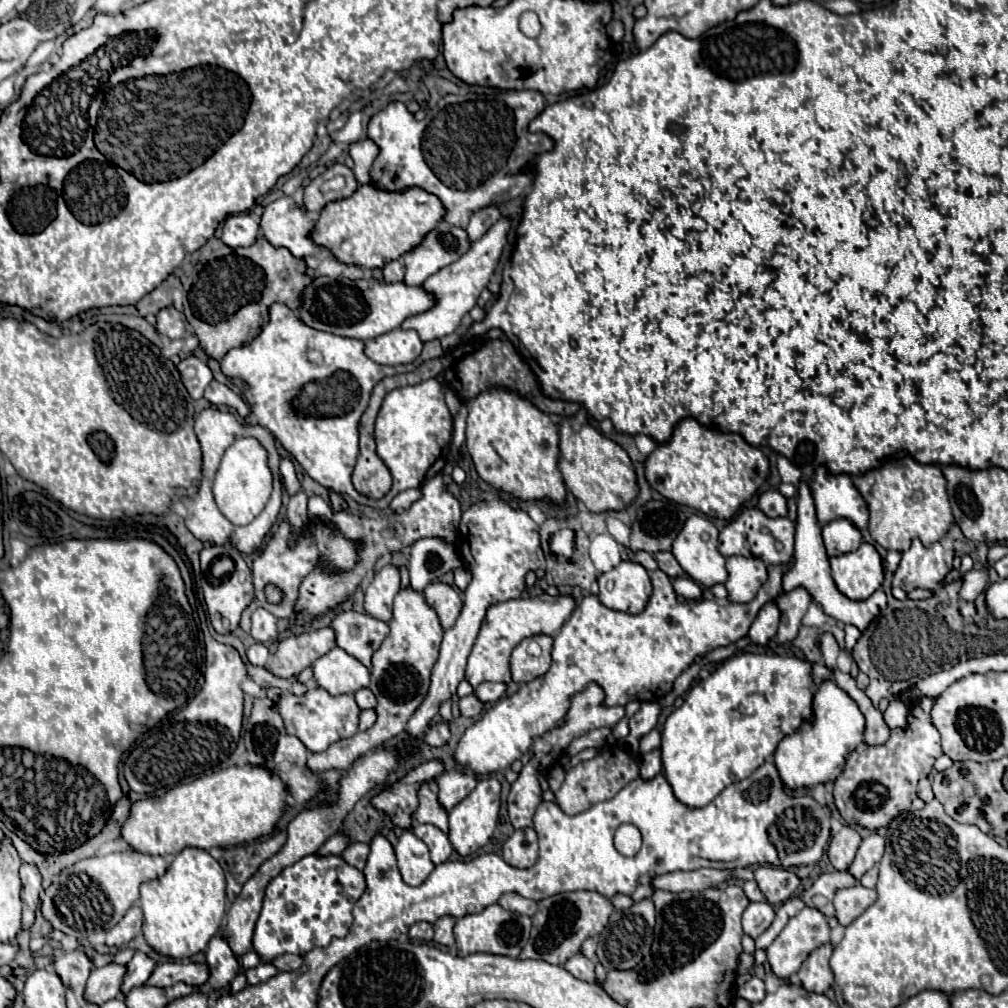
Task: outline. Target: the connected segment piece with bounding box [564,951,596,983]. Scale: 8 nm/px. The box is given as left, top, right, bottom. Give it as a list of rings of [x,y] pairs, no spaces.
[[[578,951],[574,957],[570,957],[564,963],[564,969],[568,969],[574,977],[578,977],[582,981],[588,981],[588,983],[594,983],[594,979],[596,979],[594,963],[590,959],[586,959],[586,955],[582,955],[582,951]]]

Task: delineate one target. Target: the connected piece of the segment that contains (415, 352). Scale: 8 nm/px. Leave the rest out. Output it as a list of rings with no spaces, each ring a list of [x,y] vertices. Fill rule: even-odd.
[[[394,329],[366,341],[366,355],[378,365],[402,365],[420,357],[424,343],[412,329]]]

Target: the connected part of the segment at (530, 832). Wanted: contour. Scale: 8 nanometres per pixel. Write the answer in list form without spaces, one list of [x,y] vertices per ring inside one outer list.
[[[534,827],[516,829],[504,843],[502,857],[512,867],[532,867],[538,859],[538,837]]]

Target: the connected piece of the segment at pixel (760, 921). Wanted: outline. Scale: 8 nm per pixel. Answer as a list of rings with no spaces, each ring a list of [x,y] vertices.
[[[752,901],[742,915],[742,929],[744,933],[756,939],[760,933],[764,933],[770,927],[772,919],[774,919],[774,907],[770,903]]]

